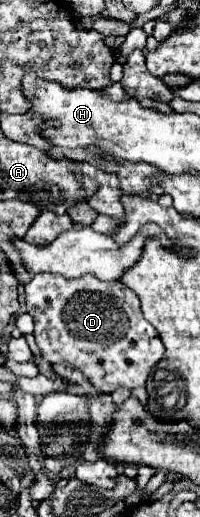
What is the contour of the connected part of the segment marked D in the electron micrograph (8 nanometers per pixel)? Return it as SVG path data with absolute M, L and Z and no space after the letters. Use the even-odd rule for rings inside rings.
M35 275L31 283L25 285L27 313L35 321L35 339L41 347L43 359L57 363L59 359L71 361L83 375L101 389L103 393L113 393L119 387L135 389L145 385L151 369L159 363L165 347L159 339L155 327L143 319L137 295L125 287L121 281L99 281L93 275L83 275L79 279L65 279L61 275Z

